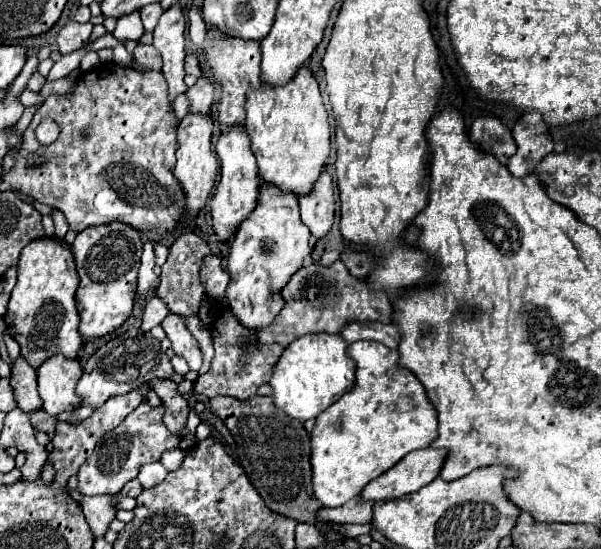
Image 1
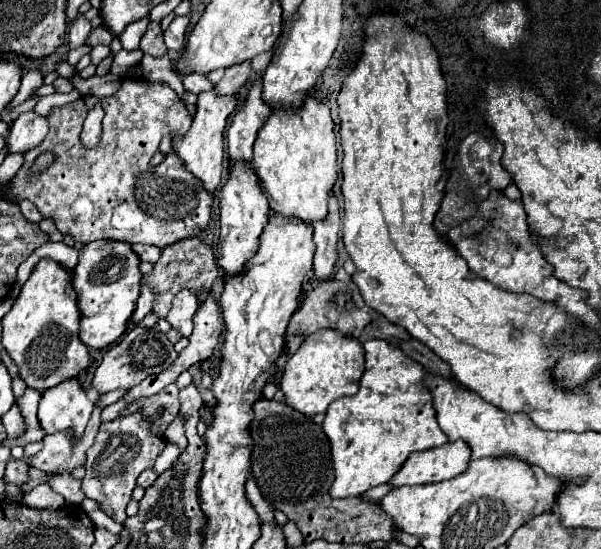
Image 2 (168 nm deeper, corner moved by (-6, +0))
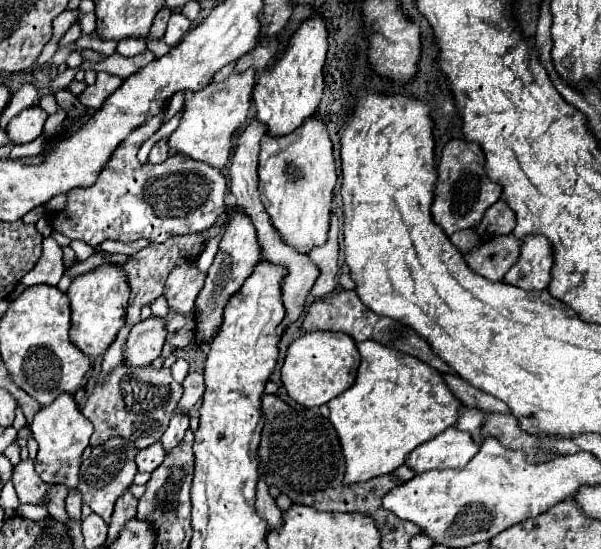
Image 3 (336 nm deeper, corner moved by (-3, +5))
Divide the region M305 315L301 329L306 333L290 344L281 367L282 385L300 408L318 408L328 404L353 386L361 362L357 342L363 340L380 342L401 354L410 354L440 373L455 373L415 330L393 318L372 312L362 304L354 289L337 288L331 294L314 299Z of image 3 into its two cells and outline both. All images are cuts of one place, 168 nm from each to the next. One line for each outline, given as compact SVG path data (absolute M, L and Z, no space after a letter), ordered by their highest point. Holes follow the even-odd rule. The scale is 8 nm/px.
M337 288L331 294L327 294L321 298L314 299L310 304L308 312L306 312L304 320L302 320L302 330L307 332L312 331L333 331L348 334L356 342L363 342L363 340L373 340L380 342L392 350L399 351L401 354L410 354L413 357L419 358L421 362L429 364L440 373L455 373L453 368L444 363L435 352L432 351L428 342L422 336L416 334L411 327L406 327L393 318L380 316L375 314L367 306L362 304L358 297L358 293L353 290L345 290Z
M312 331L294 340L282 364L282 385L300 408L318 408L328 404L356 381L361 357L357 342L348 334L333 331Z

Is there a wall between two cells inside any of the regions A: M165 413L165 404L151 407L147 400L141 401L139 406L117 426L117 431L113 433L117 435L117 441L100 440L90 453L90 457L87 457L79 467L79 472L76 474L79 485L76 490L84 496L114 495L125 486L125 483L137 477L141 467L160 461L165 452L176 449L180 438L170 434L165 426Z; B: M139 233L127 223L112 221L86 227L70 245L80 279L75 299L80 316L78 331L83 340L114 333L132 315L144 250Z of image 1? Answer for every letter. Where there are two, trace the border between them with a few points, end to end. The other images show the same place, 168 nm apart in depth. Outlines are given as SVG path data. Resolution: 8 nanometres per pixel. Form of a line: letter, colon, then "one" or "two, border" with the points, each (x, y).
A: one
B: one

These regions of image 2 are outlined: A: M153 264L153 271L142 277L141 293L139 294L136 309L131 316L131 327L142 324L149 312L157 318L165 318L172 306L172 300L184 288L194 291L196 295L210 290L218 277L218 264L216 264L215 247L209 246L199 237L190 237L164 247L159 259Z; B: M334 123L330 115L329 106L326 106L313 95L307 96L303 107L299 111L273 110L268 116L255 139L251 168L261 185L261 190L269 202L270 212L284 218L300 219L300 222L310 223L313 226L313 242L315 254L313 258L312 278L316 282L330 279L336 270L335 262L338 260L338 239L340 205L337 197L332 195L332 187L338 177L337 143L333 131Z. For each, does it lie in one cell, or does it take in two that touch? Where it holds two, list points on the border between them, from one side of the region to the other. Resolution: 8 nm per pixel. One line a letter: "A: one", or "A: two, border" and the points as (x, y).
A: two, border (142, 284), (144, 283), (155, 296), (151, 301), (151, 311)
B: two, border (330, 193), (326, 217), (322, 221), (315, 221), (312, 224)

